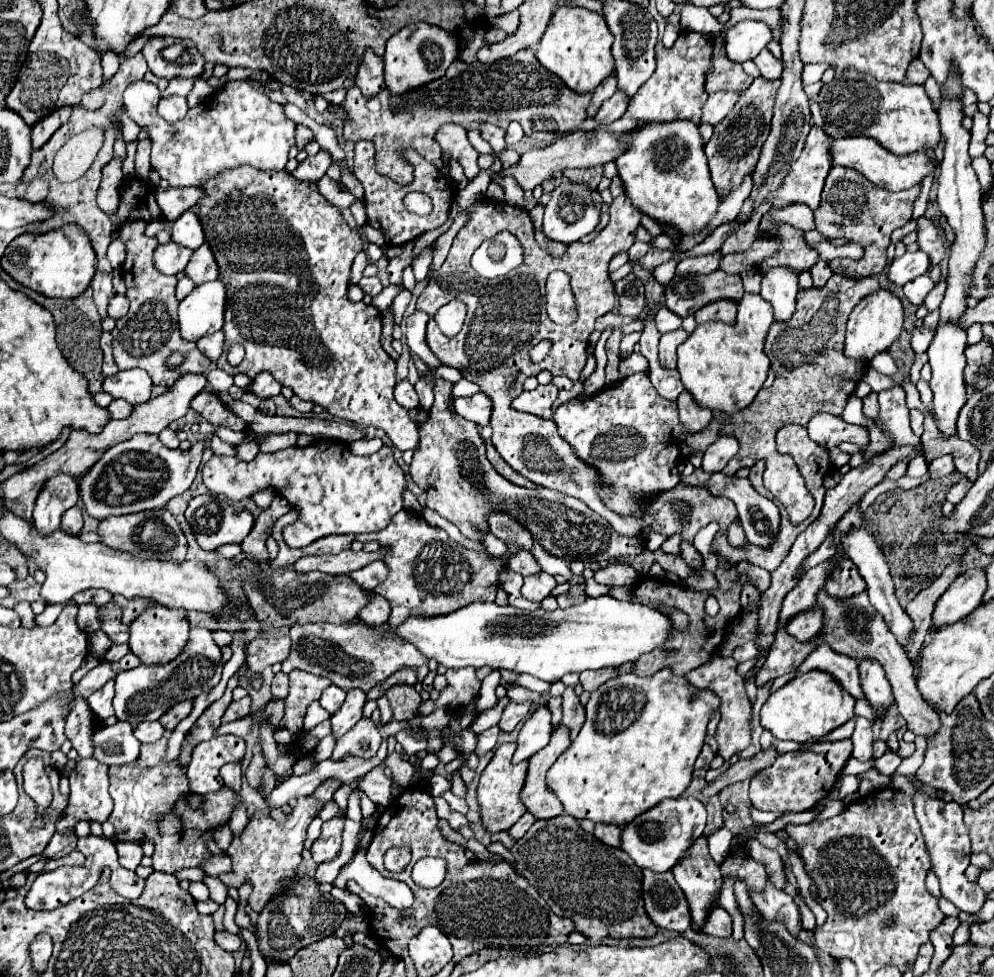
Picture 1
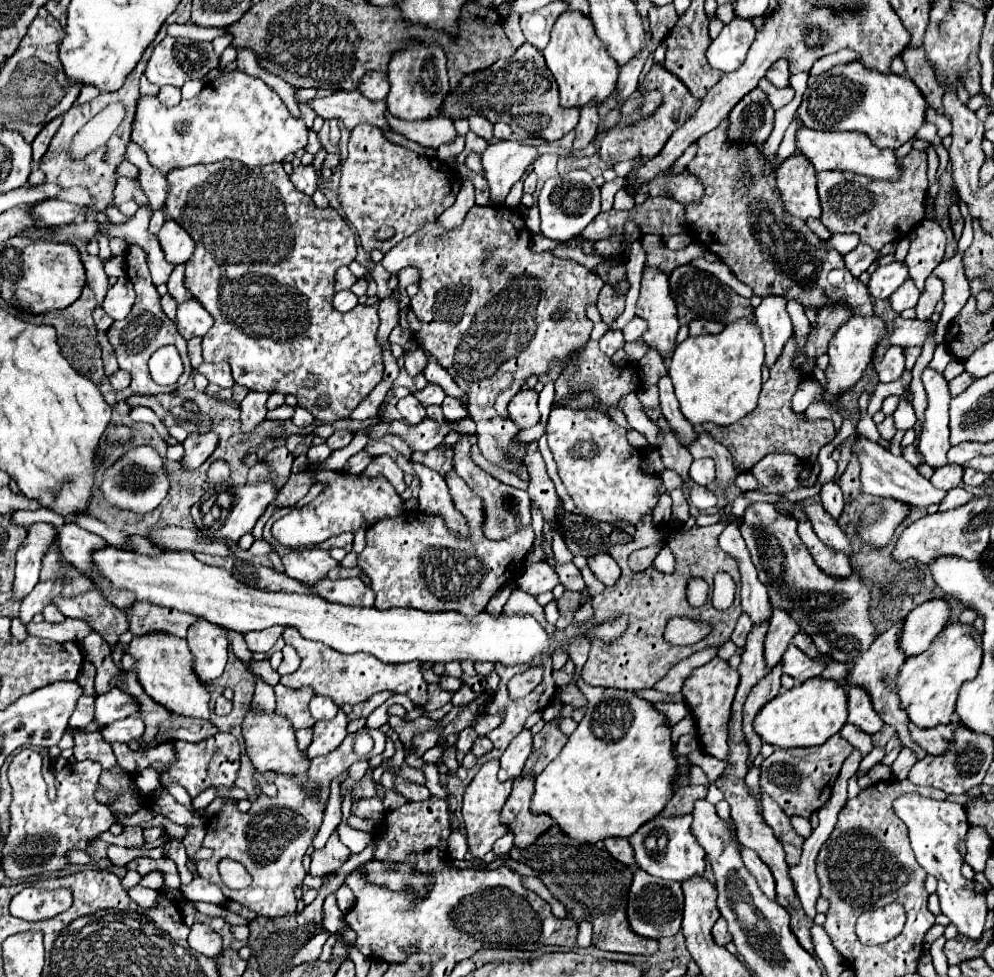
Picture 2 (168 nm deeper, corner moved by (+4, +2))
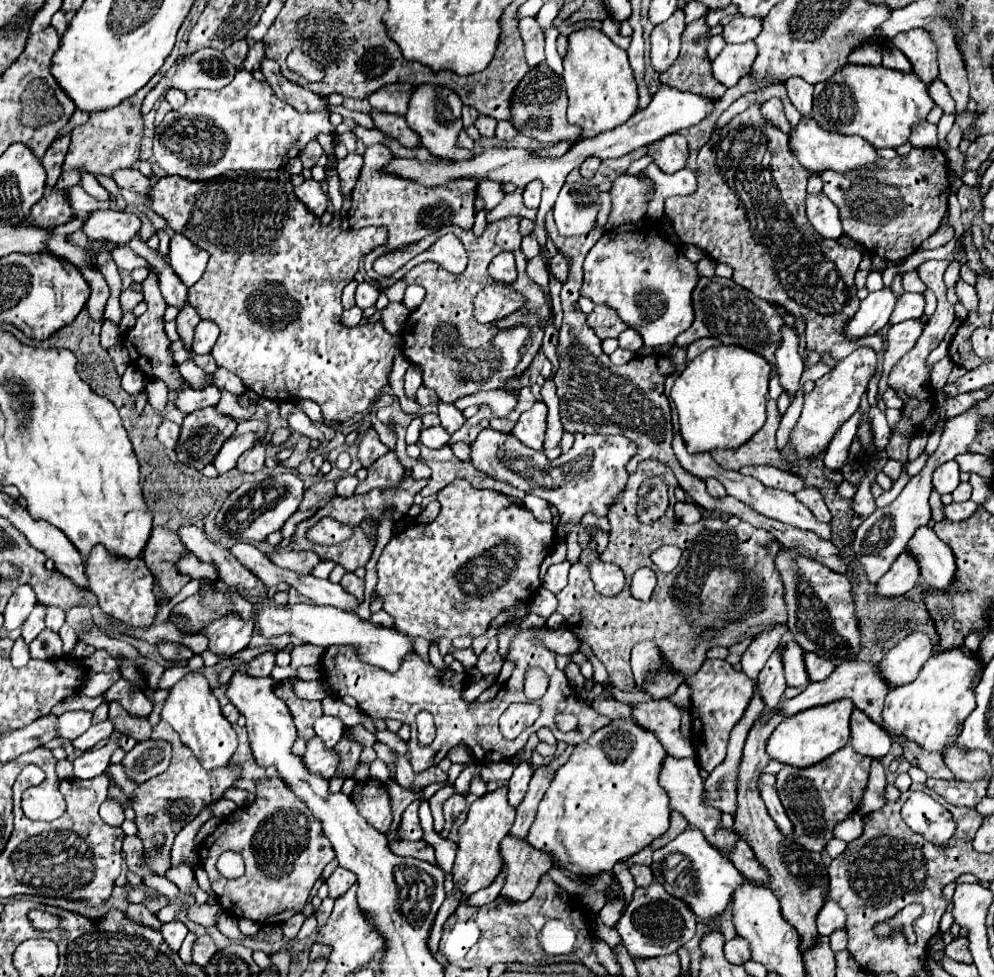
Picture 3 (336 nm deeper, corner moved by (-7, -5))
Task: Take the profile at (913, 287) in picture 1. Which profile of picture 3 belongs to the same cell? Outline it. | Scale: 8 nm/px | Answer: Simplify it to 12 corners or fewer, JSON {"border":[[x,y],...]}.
{"border":[[905,292],[891,314],[891,324],[921,318],[925,296]]}

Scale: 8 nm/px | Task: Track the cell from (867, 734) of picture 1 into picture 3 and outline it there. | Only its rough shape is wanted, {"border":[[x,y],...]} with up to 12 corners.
{"border":[[825,900],[817,914],[817,930],[829,936],[843,928],[845,912]]}

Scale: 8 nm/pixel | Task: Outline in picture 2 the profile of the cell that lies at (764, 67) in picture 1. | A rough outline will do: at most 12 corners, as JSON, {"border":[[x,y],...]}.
{"border":[[776,61],[766,79],[776,87],[790,87],[788,63]]}

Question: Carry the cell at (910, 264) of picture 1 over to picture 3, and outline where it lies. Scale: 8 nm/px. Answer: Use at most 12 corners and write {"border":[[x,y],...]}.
{"border":[[891,288],[871,292],[847,324],[849,338],[879,332],[897,306]]}

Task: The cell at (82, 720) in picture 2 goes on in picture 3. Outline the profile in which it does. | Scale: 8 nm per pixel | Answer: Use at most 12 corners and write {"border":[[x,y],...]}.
{"border":[[65,712],[59,736],[79,738],[93,724],[93,712]]}

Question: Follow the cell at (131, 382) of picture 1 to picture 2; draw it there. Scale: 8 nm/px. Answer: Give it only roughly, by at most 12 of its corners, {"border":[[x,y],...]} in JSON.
{"border":[[118,369],[110,375],[114,389],[126,389],[130,385],[128,371]]}

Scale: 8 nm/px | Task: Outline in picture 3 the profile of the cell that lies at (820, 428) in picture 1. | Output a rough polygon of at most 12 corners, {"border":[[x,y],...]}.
{"border":[[973,500],[951,502],[943,508],[947,520],[965,520],[975,512]]}

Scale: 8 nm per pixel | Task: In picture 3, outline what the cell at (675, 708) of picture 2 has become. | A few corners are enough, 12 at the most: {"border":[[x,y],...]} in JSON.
{"border":[[667,700],[641,702],[635,720],[655,732],[669,756],[695,758],[681,736],[683,712]]}

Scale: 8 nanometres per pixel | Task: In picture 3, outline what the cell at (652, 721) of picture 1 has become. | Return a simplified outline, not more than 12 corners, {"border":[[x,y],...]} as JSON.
{"border":[[633,716],[579,744],[527,840],[573,874],[669,828],[667,752]]}

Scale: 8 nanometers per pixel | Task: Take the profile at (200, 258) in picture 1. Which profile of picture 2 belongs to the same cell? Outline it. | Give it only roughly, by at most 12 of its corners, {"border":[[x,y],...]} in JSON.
{"border":[[184,265],[168,279],[168,293],[180,305],[192,295],[184,287]]}

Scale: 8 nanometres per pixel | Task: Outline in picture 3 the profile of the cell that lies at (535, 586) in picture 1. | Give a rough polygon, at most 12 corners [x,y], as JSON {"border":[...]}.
{"border":[[567,560],[549,566],[545,588],[553,594],[567,586]]}

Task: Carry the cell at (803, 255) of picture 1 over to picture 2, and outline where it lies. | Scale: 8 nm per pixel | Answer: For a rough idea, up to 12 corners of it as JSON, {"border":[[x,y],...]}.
{"border":[[696,141],[690,233],[758,297],[874,315],[844,257],[792,217],[776,155]]}

